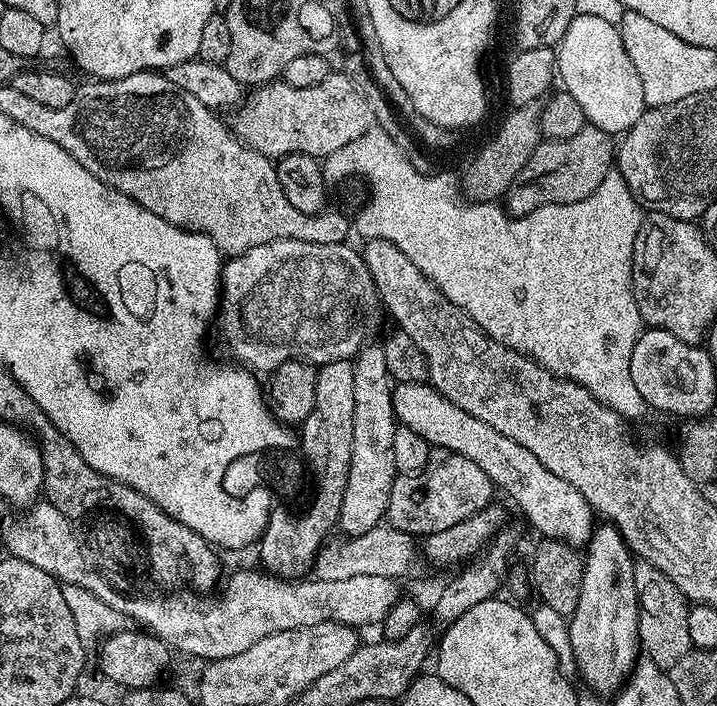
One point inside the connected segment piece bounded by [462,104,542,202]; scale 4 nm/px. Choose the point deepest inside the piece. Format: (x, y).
(489, 174)

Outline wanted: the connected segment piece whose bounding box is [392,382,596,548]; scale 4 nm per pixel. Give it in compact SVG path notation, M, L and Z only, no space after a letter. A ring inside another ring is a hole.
M428 382L396 384L392 389L392 402L397 421L422 437L429 446L462 454L462 458L470 458L470 462L486 470L493 485L499 491L501 488L520 507L529 526L540 532L539 535L547 539L565 540L575 548L588 544L596 525L596 514L589 502L570 482L546 470L542 462L538 462L538 458L526 450L526 446L518 446L514 438L506 438L506 434L498 434L494 426L486 426L486 422L466 414L466 410L454 406L454 402L450 402Z

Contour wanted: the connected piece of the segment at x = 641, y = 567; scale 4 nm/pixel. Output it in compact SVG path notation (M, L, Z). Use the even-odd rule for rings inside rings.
M637 563L634 570L634 590L640 607L640 621L638 622L638 634L643 655L654 666L665 670L674 666L674 662L686 658L686 654L693 651L690 642L690 625L686 623L690 601L687 596L662 574L652 564Z

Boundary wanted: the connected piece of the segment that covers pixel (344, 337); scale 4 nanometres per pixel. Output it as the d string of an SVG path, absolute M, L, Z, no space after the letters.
M275 240L231 257L220 274L218 325L228 348L243 367L270 374L282 362L297 357L317 366L332 360L352 360L369 339L368 331L382 316L376 283L363 255L347 243L318 246L314 242Z

